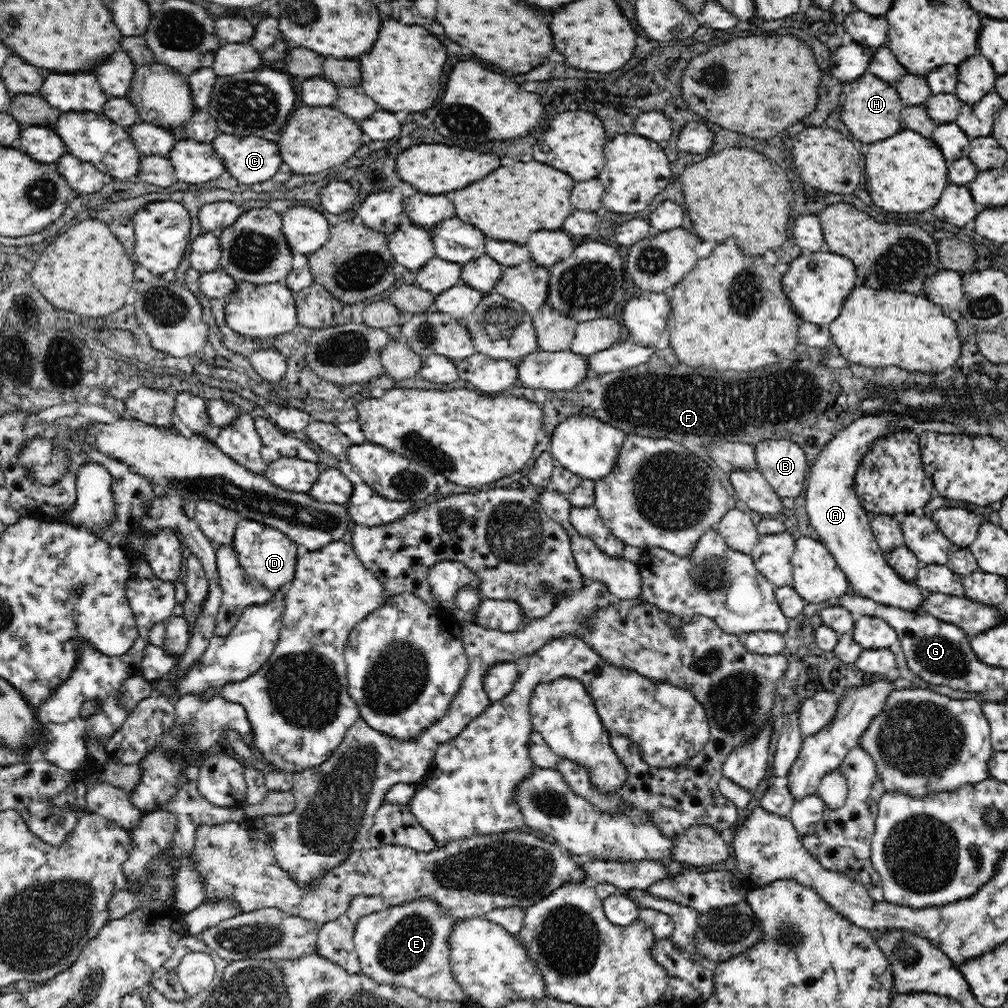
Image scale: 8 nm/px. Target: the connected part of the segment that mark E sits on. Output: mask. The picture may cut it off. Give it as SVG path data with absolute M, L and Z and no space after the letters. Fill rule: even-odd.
M432 899L387 907L360 918L352 938L361 973L380 984L412 989L432 1001L467 1002L468 996L456 982L449 965L449 936L456 923Z

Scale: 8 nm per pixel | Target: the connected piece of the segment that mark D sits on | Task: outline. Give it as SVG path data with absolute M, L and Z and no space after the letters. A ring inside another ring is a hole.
M241 519L236 525L233 549L238 554L240 565L252 578L262 583L268 590L280 589L294 578L297 566L298 545L280 530L248 519Z

